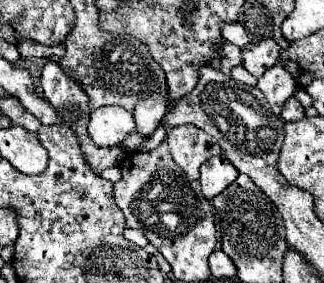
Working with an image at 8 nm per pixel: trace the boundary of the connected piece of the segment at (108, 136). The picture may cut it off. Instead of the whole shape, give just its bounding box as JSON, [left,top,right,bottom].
[88,107,136,147]

